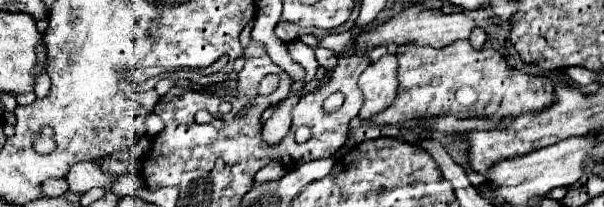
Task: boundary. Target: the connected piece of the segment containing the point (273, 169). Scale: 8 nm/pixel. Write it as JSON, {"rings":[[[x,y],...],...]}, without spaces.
{"rings":[[[270,160],[270,164],[266,164],[264,168],[260,168],[254,176],[254,182],[270,182],[270,180],[278,180],[286,174],[284,166],[278,160]]]}

